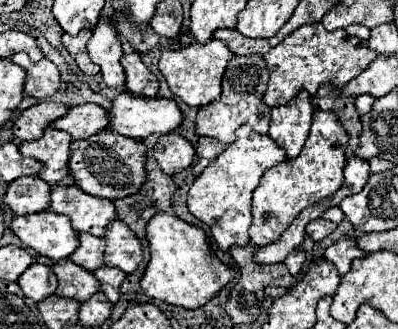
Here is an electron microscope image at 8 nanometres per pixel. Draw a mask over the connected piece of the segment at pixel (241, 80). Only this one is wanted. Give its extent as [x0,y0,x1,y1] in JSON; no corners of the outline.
[195,56,269,146]

